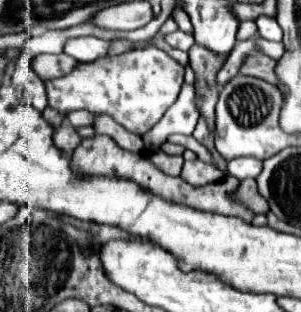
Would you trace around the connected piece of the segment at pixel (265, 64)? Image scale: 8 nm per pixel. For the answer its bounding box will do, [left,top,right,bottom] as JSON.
[241,52,277,84]

